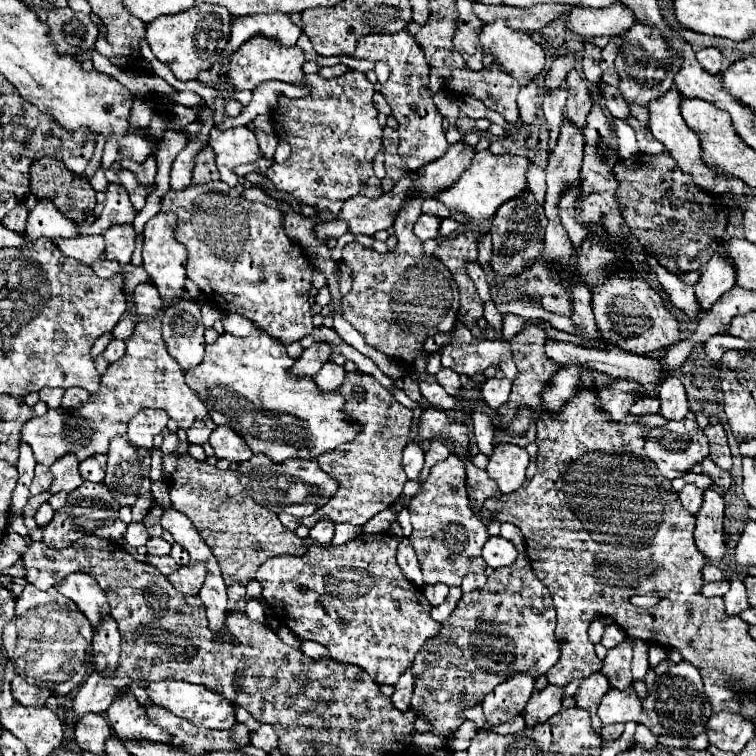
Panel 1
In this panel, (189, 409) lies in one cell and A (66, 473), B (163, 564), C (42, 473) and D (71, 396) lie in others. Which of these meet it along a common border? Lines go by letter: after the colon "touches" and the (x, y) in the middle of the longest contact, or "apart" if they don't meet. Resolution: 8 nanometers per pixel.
A: touches (64, 455)
B: apart
C: touches (43, 464)
D: touches (76, 406)

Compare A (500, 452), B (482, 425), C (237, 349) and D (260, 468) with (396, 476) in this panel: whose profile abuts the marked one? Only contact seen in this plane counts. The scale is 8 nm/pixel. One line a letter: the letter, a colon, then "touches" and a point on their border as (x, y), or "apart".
A: apart
B: apart
C: touches (349, 420)
D: touches (331, 495)

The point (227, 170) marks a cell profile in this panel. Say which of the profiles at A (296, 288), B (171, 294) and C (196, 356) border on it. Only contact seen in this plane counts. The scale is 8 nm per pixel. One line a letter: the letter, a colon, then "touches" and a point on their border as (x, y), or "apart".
A: touches (226, 183)
B: apart
C: apart

